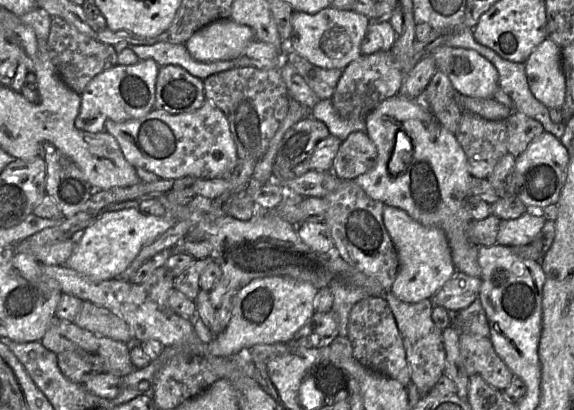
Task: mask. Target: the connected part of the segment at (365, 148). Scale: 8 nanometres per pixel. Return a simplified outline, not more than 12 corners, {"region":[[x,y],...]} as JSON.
{"region":[[354,131],[342,142],[331,172],[354,180],[375,166],[377,148]]}

